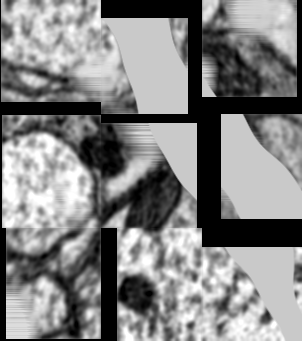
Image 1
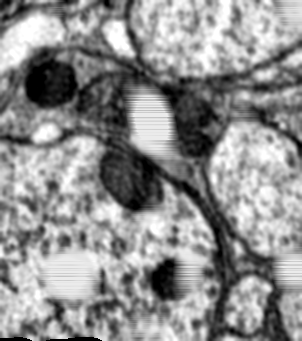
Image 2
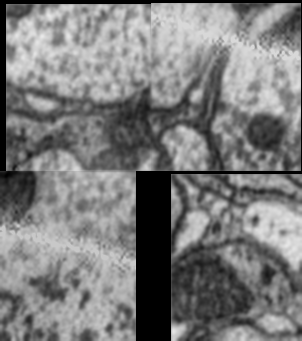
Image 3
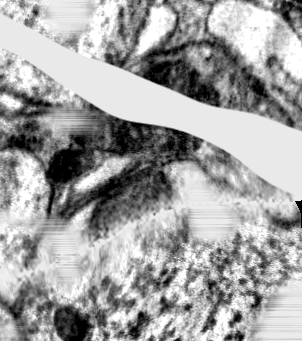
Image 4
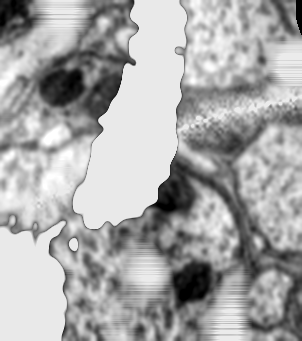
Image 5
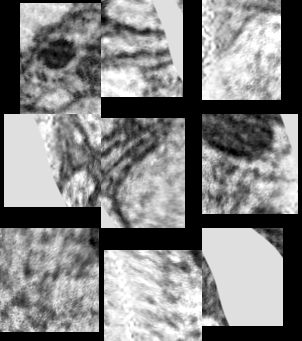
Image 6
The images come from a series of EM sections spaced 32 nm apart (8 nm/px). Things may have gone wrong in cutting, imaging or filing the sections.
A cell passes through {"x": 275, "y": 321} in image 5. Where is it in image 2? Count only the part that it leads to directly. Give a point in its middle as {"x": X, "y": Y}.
{"x": 244, "y": 309}

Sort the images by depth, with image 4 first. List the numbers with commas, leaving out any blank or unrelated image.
4, 1, 3, 6, 5, 2

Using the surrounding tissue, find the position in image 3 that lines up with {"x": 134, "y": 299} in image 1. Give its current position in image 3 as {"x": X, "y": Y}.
{"x": 266, "y": 140}

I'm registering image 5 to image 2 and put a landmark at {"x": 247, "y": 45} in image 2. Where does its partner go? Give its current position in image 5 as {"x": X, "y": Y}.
{"x": 257, "y": 56}

